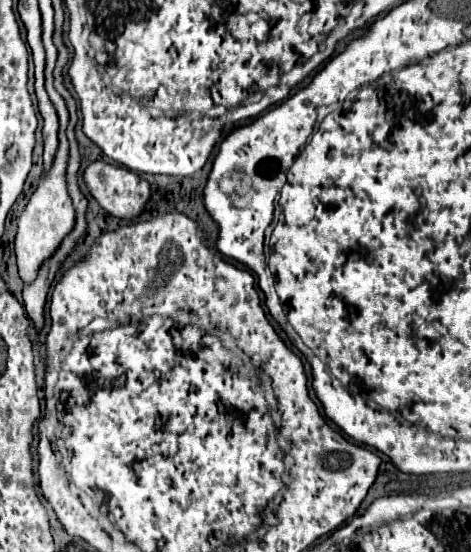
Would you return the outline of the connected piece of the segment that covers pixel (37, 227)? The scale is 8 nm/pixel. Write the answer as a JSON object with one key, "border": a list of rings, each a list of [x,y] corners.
{"border":[[[62,146],[56,154],[54,166],[48,174],[40,178],[38,188],[34,190],[30,202],[26,204],[20,220],[18,220],[18,234],[16,234],[16,258],[18,258],[18,268],[20,268],[20,278],[24,284],[34,282],[38,274],[38,266],[58,250],[62,240],[70,234],[76,222],[76,210],[72,206],[72,198],[68,194],[66,186],[66,162],[68,162],[68,148]]]}

